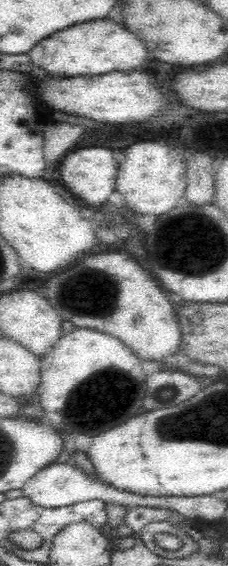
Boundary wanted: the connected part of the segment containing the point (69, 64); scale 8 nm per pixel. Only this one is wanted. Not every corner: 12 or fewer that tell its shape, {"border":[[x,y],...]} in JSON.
{"border":[[109,19],[79,23],[28,54],[57,77],[142,69],[137,35]]}

